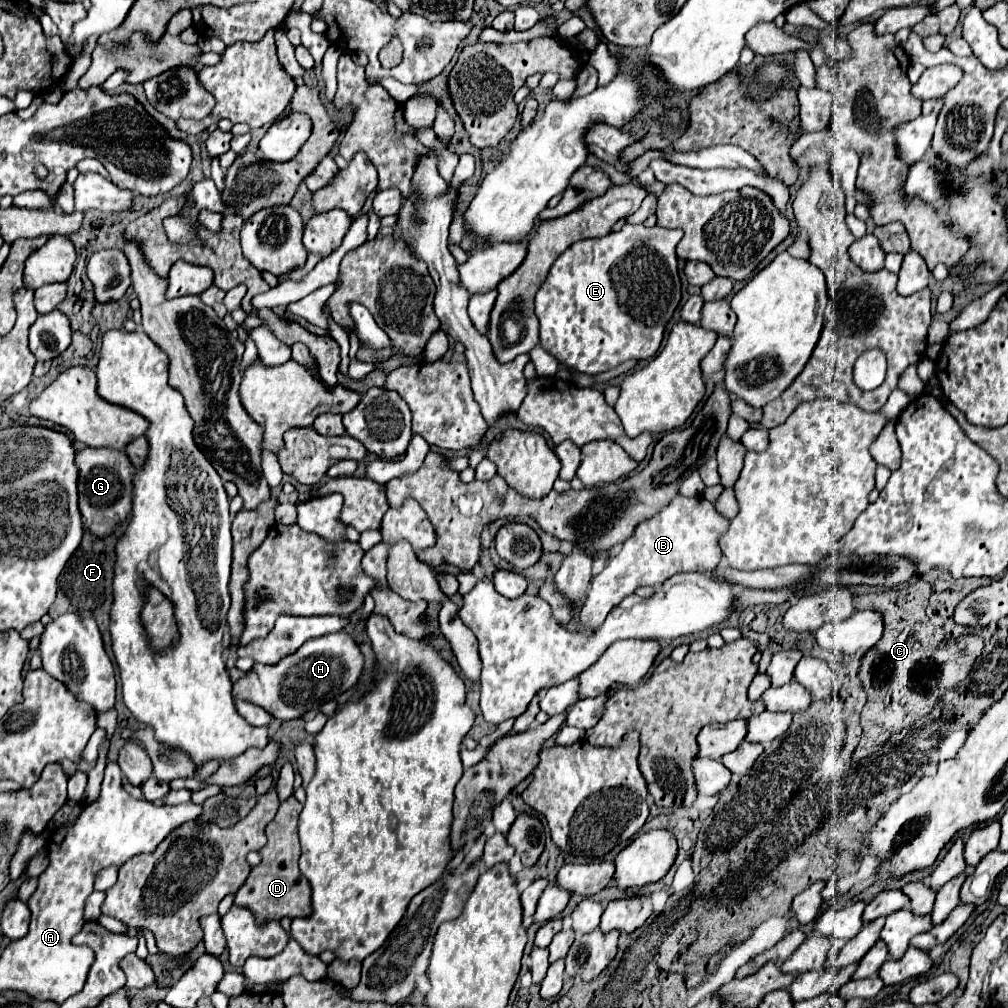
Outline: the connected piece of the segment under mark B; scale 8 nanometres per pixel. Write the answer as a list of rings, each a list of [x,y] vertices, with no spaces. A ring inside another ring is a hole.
[[[675,496],[673,502],[667,504],[657,516],[641,522],[635,534],[623,544],[621,552],[611,556],[603,572],[591,578],[589,600],[581,610],[583,628],[601,628],[609,610],[625,596],[633,594],[639,586],[661,586],[669,576],[673,576],[673,572],[715,570],[723,556],[719,538],[725,534],[725,528],[729,528],[729,522],[731,520],[703,496]]]

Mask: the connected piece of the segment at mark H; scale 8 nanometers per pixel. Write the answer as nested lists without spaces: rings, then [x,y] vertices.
[[[325,634],[305,642],[295,654],[285,656],[277,664],[255,664],[243,678],[233,684],[233,698],[257,704],[277,720],[301,718],[309,710],[317,710],[325,702],[349,690],[363,672],[363,656],[349,634]]]

